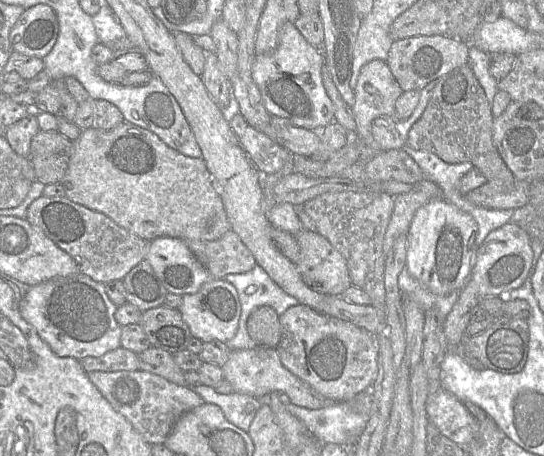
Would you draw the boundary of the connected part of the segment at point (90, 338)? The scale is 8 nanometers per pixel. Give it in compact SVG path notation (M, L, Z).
M78 273L55 277L30 286L20 303L22 317L59 357L100 357L121 346L121 327L115 320L117 306L106 294L106 283Z

